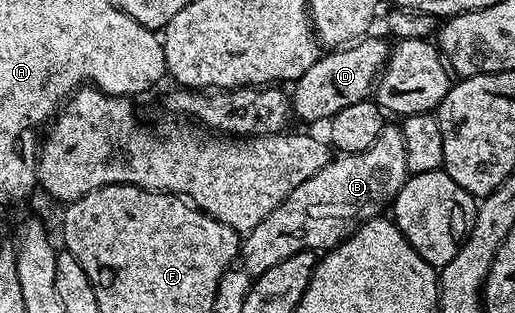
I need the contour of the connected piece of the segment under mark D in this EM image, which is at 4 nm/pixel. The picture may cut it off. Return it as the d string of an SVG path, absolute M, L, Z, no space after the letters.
M368 35L346 47L320 55L317 63L313 63L313 67L309 67L309 71L305 71L305 75L294 82L292 89L295 90L290 90L289 100L296 118L299 116L303 121L326 122L337 115L337 111L372 96L389 56L389 45L375 36Z

